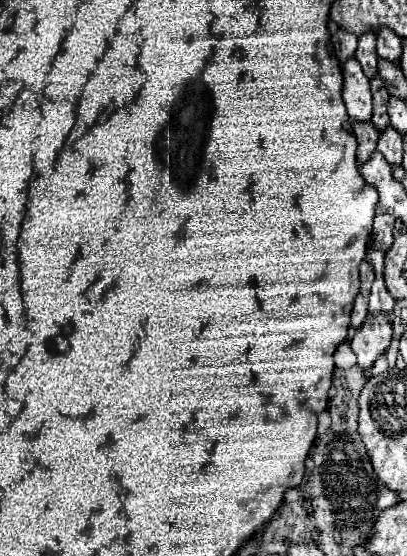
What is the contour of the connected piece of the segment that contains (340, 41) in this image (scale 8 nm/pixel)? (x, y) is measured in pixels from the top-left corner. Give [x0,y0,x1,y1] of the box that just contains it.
[331,28,357,62]

